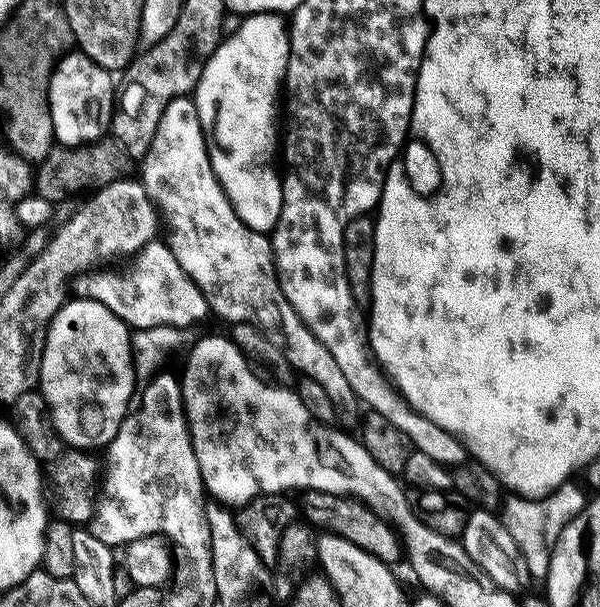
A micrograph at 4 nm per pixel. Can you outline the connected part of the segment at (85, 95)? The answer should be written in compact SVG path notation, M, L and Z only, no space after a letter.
M72 49L59 58L51 80L49 81L49 109L53 117L53 129L56 140L64 147L78 147L85 143L92 143L108 134L111 125L111 113L117 107L117 83L113 80L112 72L101 65L97 65L88 56L78 49Z

